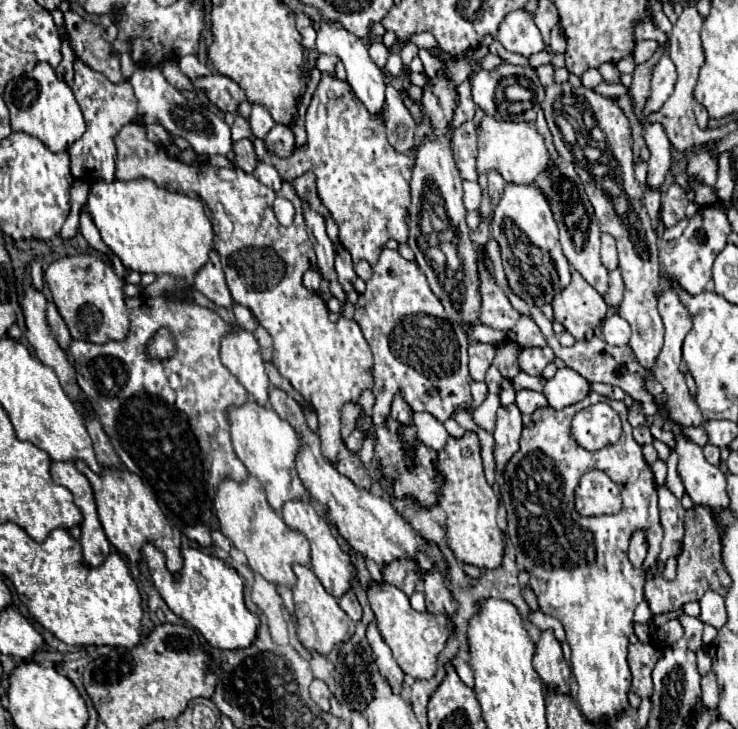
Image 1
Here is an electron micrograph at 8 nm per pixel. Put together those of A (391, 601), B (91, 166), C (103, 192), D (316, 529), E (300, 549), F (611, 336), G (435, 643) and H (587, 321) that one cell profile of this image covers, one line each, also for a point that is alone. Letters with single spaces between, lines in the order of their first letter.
A G
B
C
D
E
F
H

